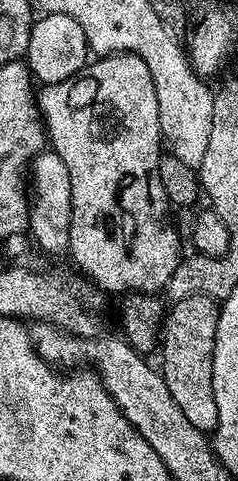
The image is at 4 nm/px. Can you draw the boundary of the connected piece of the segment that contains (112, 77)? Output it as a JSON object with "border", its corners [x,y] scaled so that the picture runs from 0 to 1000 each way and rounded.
{"border":[[[492,108],[458,114],[429,114],[412,129],[366,133],[357,146],[324,160],[290,160],[282,168],[235,168],[193,173],[172,179],[160,204],[160,233],[176,237],[176,256],[193,262],[193,281],[206,308],[286,347],[286,364],[303,380],[303,480],[294,482],[290,532],[311,534],[311,543],[332,561],[374,582],[391,584],[433,611],[496,609],[664,609],[710,595],[723,572],[739,563],[756,528],[748,528],[748,499],[756,486],[697,453],[706,420],[689,405],[689,380],[672,380],[664,362],[664,331],[685,324],[689,295],[681,289],[681,266],[672,264],[672,239],[664,237],[664,216],[655,214],[655,181],[639,173],[639,156],[622,148],[622,135],[567,110]]]}

